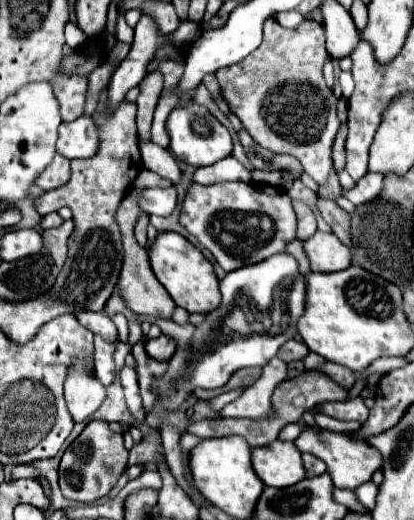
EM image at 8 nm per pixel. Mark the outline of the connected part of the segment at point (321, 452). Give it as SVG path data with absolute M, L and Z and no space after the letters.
M307 427L295 439L295 445L297 445L299 451L313 453L315 457L319 457L319 459L325 461L335 487L349 487L349 489L359 487L365 481L371 481L373 473L383 467L383 457L381 457L381 453L375 447L371 447L367 441L351 439L349 435L343 435L343 433L333 433L333 431L311 433L311 427Z

